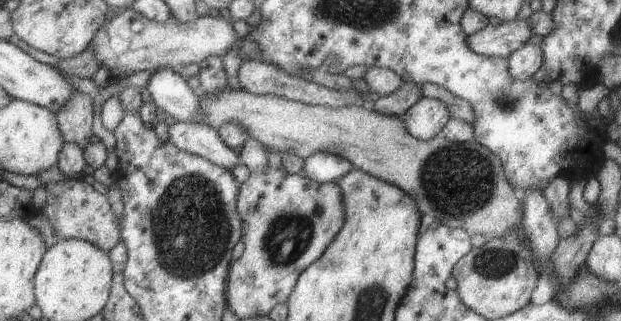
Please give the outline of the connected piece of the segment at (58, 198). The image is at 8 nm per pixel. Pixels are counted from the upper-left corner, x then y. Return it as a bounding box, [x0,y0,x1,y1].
[41,178,121,252]

